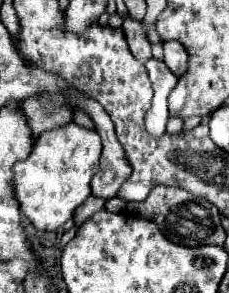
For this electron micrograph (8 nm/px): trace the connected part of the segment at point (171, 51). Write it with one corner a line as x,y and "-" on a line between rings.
165,41
163,49
165,49
165,63
167,63
167,67
175,75
183,75
187,71
187,61
189,61
187,49
179,41

